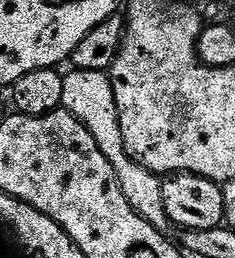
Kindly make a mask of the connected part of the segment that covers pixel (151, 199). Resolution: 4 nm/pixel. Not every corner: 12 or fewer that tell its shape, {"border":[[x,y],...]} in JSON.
{"border":[[67,70],[62,107],[96,137],[128,205],[167,222],[162,179],[124,149],[110,77]]}

